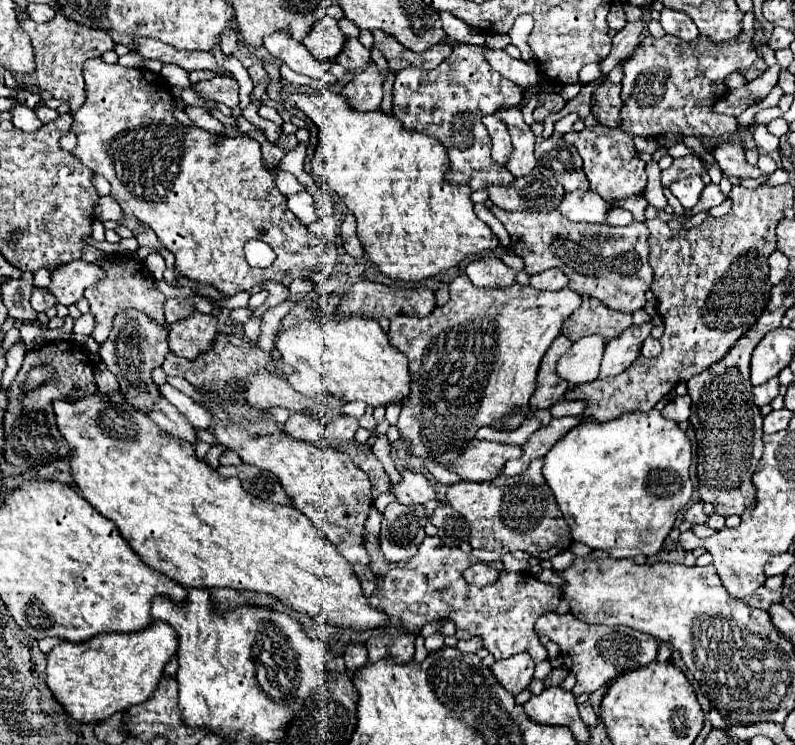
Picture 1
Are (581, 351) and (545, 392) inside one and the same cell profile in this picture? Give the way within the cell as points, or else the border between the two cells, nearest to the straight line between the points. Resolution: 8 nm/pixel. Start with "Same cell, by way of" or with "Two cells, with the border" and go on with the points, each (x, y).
Two cells, with the border (570, 386), (558, 376), (556, 364), (570, 350), (573, 343)

